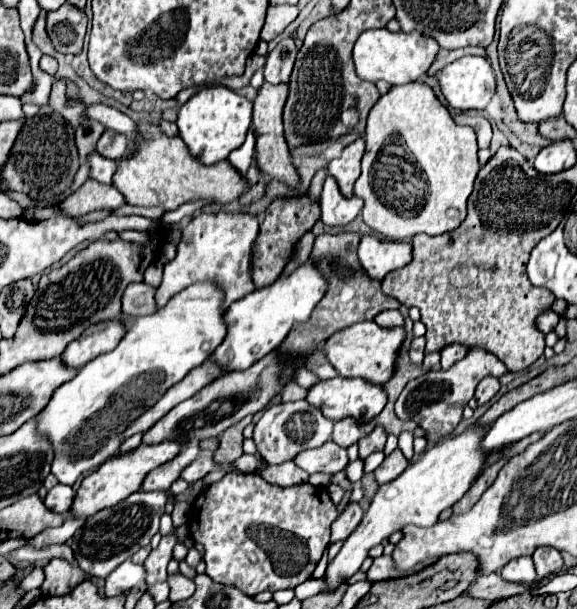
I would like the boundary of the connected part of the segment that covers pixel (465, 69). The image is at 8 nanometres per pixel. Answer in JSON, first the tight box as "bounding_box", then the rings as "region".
{"bounding_box":[437,56,495,110],"region":[[[463,56],[447,64],[437,82],[451,108],[483,110],[495,96],[495,74],[487,58]]]}

